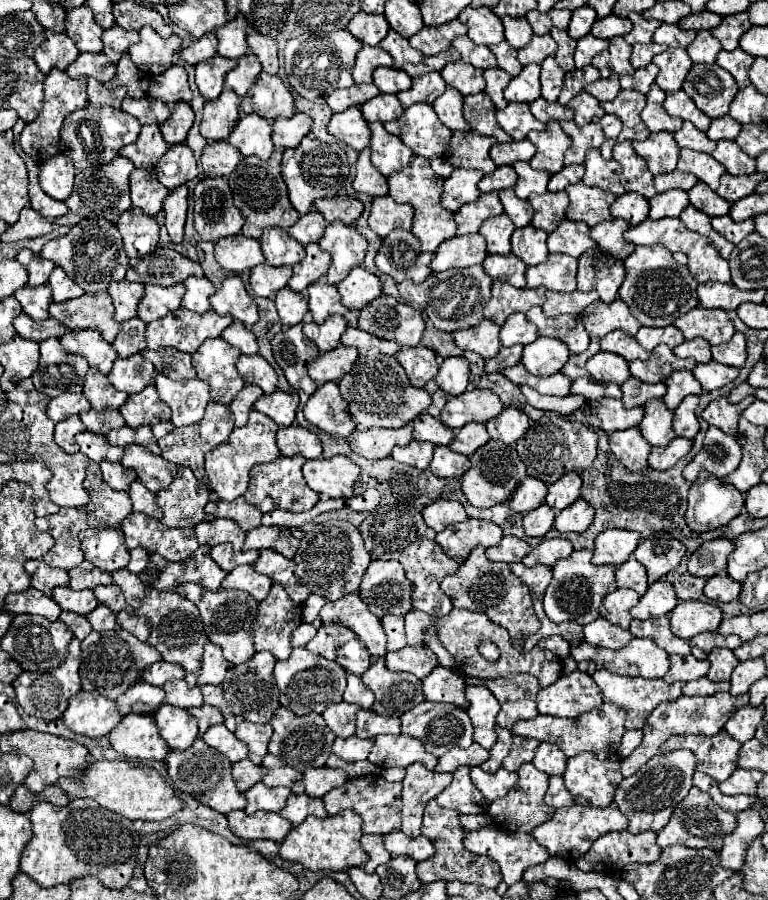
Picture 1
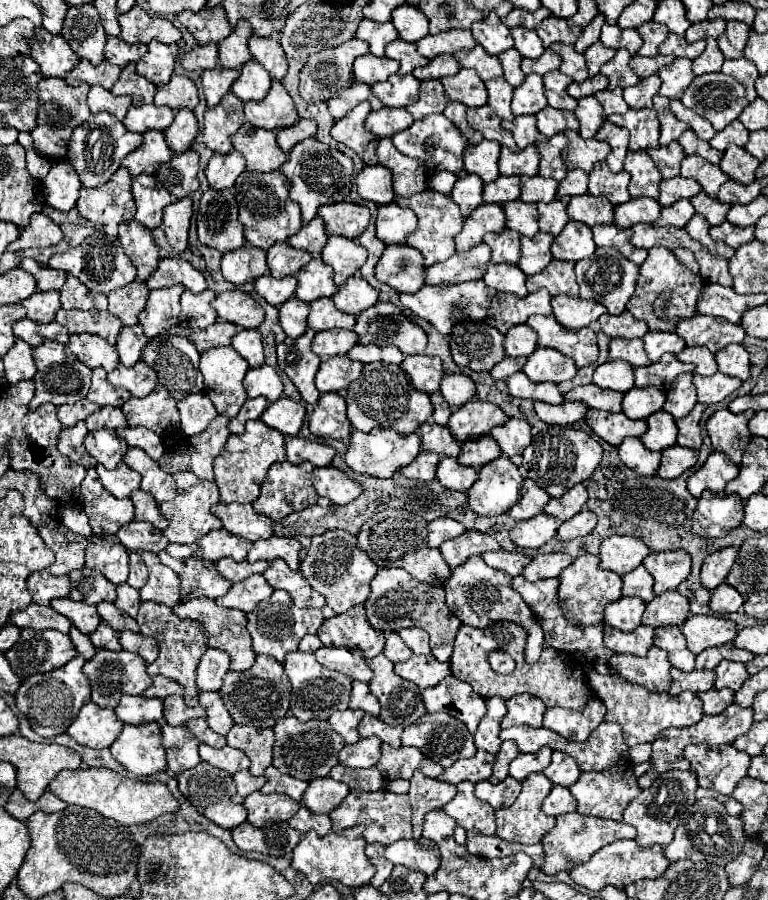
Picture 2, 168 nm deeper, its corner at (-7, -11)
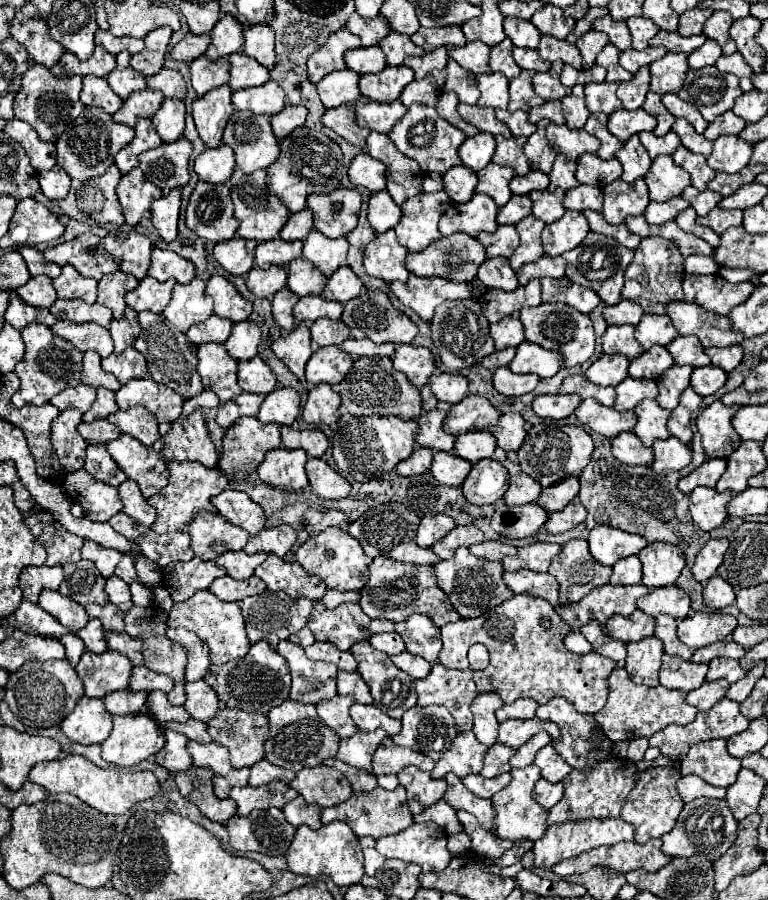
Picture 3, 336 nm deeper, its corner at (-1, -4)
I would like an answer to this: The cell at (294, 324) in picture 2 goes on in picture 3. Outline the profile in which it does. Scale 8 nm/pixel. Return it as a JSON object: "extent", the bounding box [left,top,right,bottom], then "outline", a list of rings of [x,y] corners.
{"extent":[272,288,298,332],"outline":[[[282,288],[274,294],[272,300],[272,316],[276,320],[276,324],[284,330],[290,332],[294,328],[294,316],[292,316],[292,308],[298,302],[298,296],[294,296],[288,288]]]}

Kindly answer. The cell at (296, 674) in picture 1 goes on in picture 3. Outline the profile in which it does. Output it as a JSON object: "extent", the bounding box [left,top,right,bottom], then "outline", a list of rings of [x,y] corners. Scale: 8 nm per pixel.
{"extent":[276,640,336,704],"outline":[[[280,640],[276,650],[288,660],[292,674],[290,698],[302,704],[318,704],[324,698],[336,696],[336,666],[322,660],[310,660],[304,648],[290,640]]]}

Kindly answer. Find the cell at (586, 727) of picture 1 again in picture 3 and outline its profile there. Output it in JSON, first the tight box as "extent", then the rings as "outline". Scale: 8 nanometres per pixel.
{"extent":[496,718,560,748],"outline":[[[532,718],[532,720],[504,720],[500,722],[500,728],[498,728],[498,738],[496,742],[498,744],[504,744],[504,746],[510,746],[510,748],[520,748],[522,744],[526,744],[534,734],[546,730],[548,734],[552,734],[552,738],[556,740],[560,736],[560,730],[556,724],[552,722],[544,722],[544,720],[538,720],[538,718]]]}

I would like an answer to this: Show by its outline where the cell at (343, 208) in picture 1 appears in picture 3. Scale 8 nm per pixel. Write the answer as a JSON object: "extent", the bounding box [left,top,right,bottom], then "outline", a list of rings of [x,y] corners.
{"extent":[306,188,362,238],"outline":[[[338,188],[332,194],[310,194],[306,204],[314,214],[314,228],[328,238],[340,238],[356,228],[362,196],[354,188]]]}

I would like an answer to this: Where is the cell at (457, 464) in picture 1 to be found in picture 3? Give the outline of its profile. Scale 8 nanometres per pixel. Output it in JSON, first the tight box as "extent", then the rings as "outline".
{"extent":[432,452,472,486],"outline":[[[434,452],[432,476],[446,486],[462,486],[464,478],[472,470],[472,464],[450,452]]]}

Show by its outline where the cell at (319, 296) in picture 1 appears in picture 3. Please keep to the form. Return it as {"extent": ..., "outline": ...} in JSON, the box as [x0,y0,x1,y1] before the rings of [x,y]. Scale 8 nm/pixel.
{"extent":[294,296,342,322],"outline":[[[304,296],[294,306],[294,318],[300,322],[314,322],[318,318],[338,320],[342,316],[342,304],[330,302],[324,296]]]}

